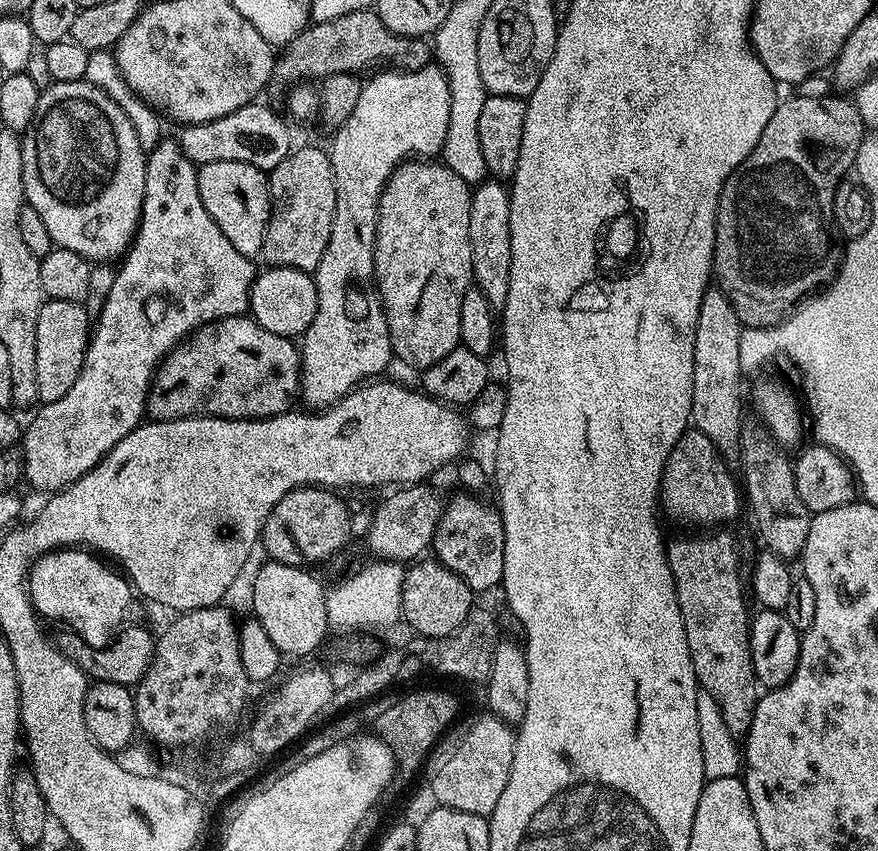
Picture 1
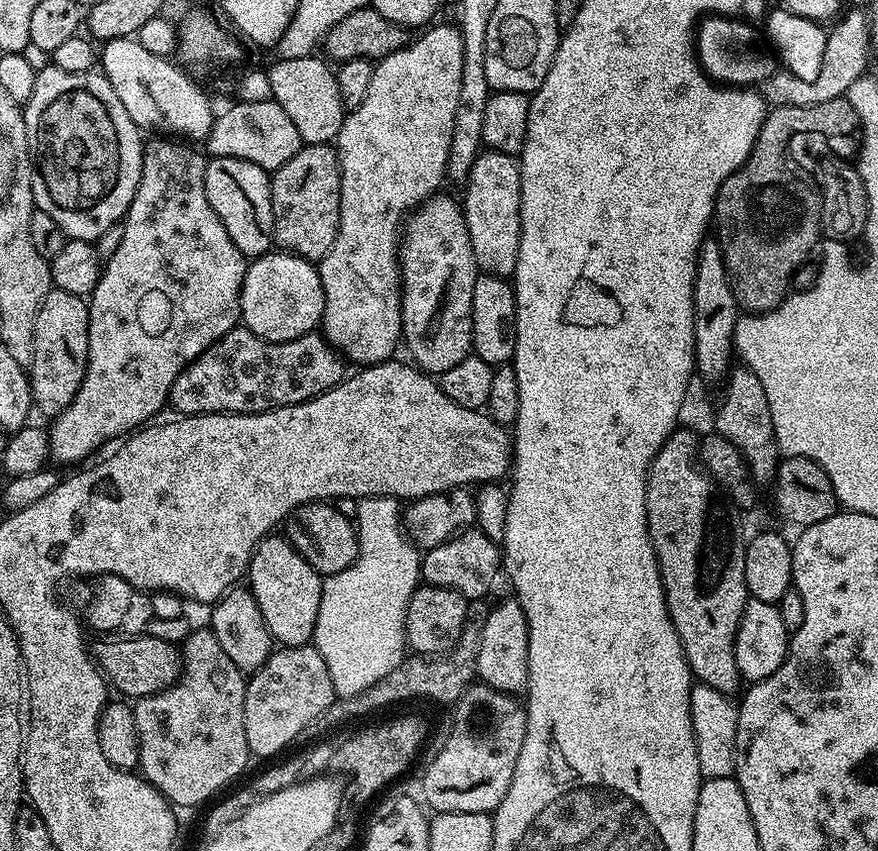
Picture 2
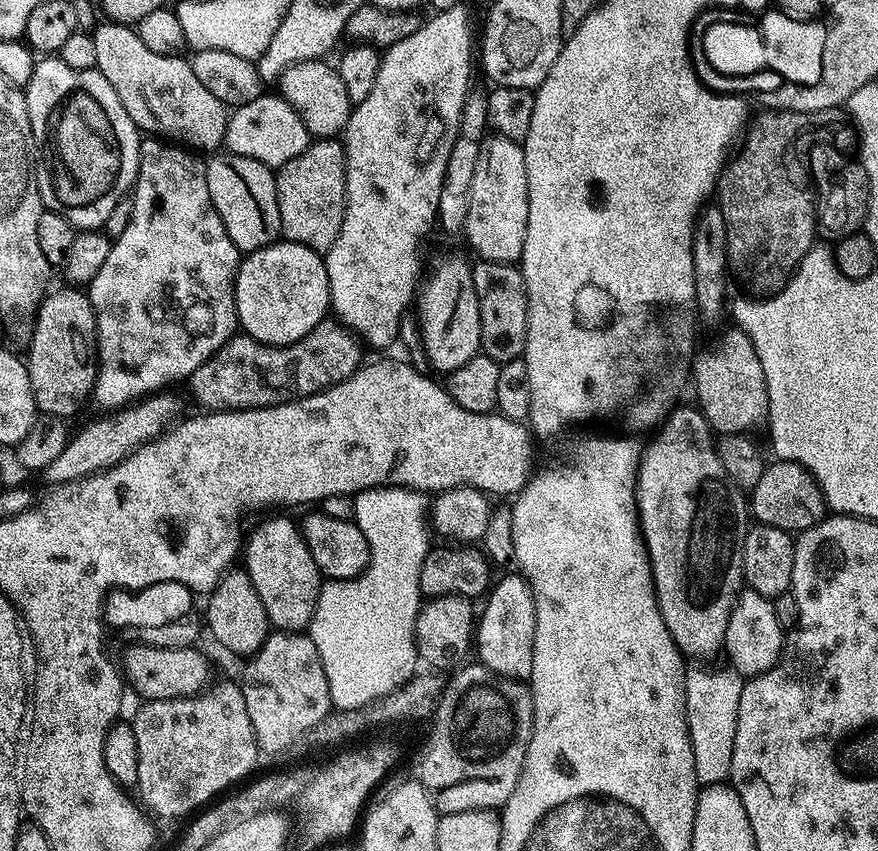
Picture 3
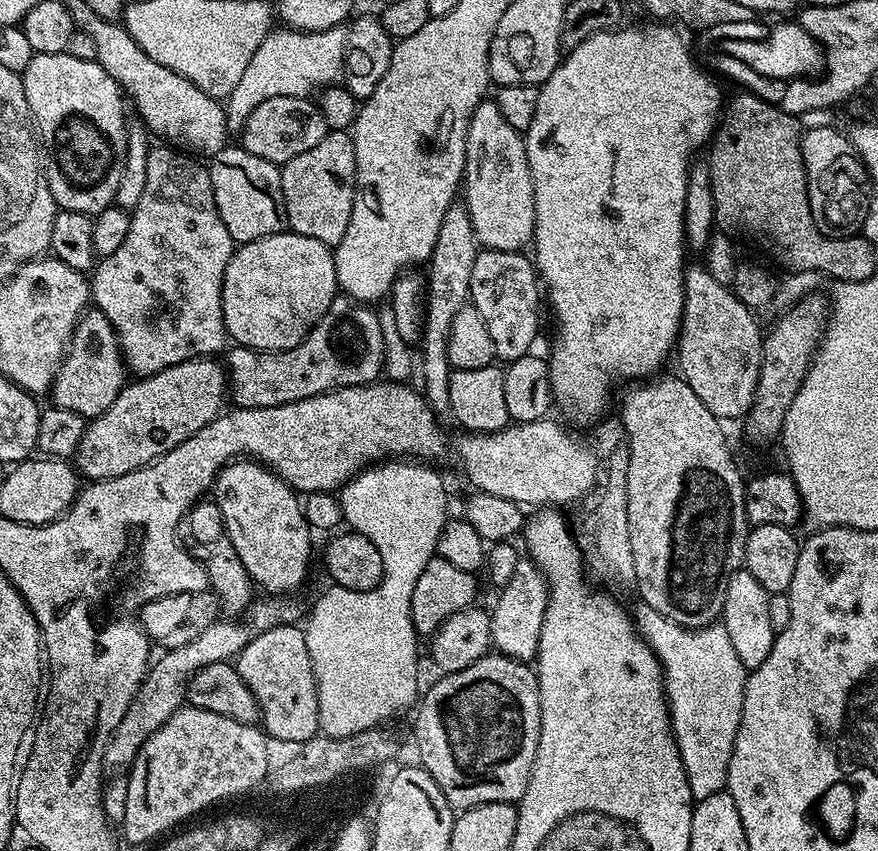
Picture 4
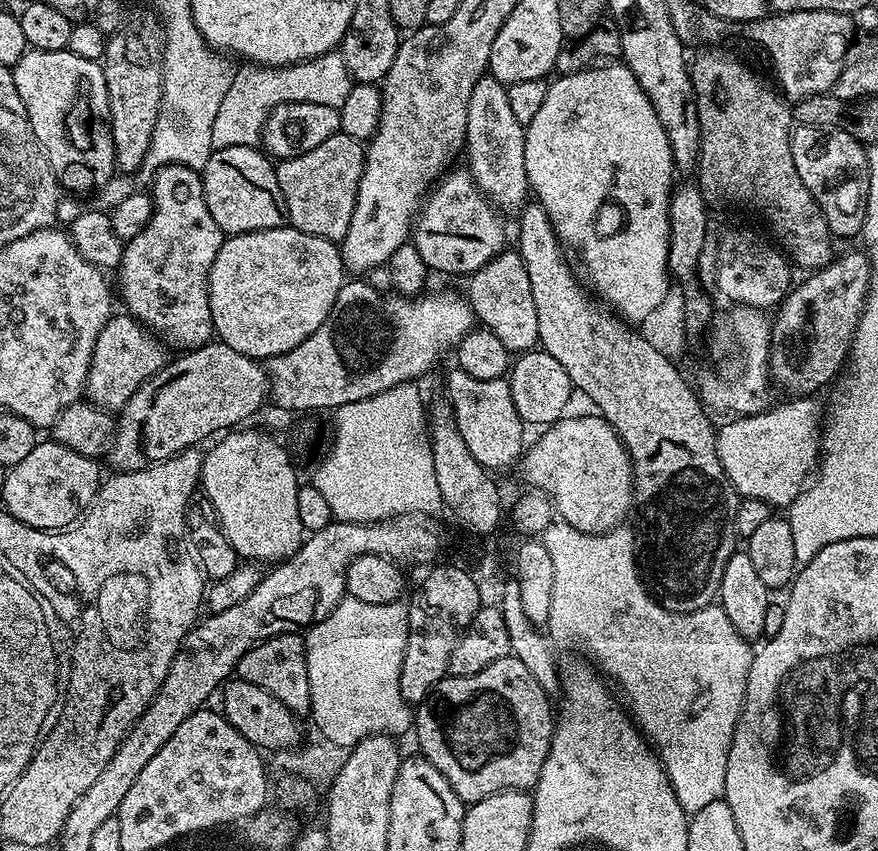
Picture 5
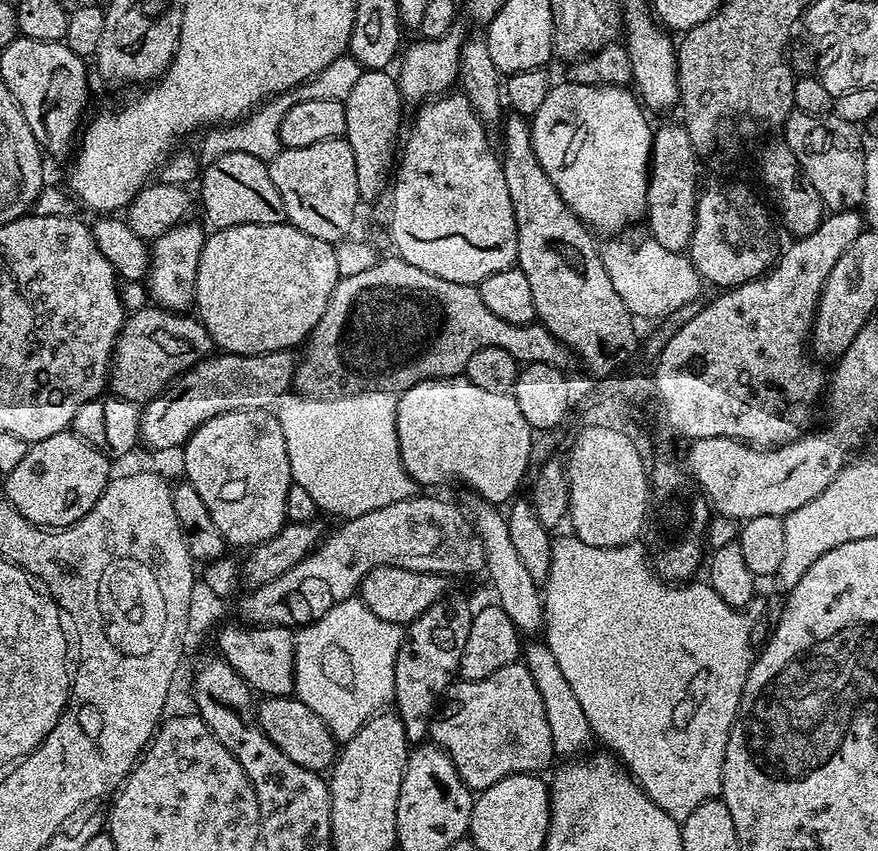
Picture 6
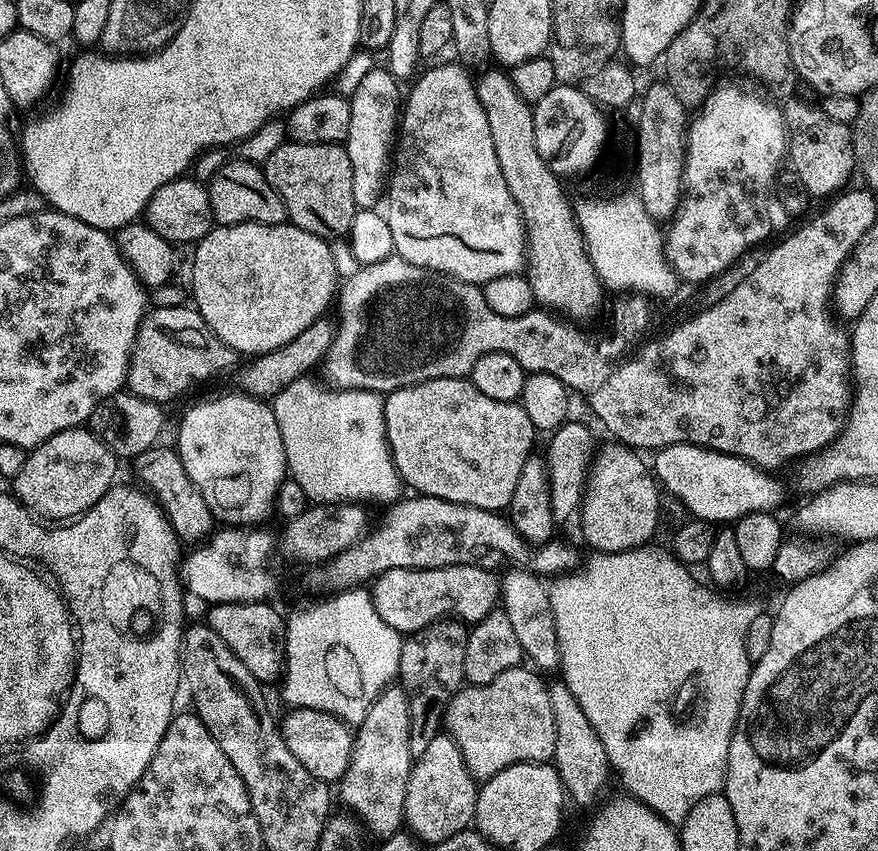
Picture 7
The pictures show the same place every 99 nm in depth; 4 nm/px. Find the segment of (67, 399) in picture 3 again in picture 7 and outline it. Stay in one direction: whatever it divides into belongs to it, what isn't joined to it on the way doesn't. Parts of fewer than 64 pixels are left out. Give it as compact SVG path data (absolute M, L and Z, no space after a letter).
M188 306L188 308L156 308L153 307L151 311L145 315L144 320L140 324L140 329L136 335L136 345L132 348L132 360L128 364L128 374L126 377L127 387L135 396L141 396L147 400L153 400L156 404L161 406L167 405L167 400L176 400L183 394L187 388L192 388L195 384L204 384L207 380L212 380L215 376L224 376L227 372L232 372L236 368L236 360L238 354L230 346L226 346L226 342L222 342L218 338L218 334L214 334L214 330L210 330L210 326L206 326L206 322L202 318L202 314L197 312L195 307Z

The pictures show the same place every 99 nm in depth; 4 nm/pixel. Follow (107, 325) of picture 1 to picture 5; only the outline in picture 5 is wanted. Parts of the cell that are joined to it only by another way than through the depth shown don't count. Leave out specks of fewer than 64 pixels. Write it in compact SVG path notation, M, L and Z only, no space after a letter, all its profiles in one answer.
M162 166L153 175L150 195L152 213L146 230L124 245L118 269L118 300L124 303L127 315L162 338L169 349L200 348L214 336L208 279L226 234L206 206L203 175L190 166Z

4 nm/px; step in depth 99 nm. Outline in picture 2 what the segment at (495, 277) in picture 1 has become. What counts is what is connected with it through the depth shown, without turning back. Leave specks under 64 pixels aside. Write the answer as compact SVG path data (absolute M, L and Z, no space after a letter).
M481 151L480 155L476 157L474 166L470 170L463 188L465 196L462 196L462 207L477 269L481 273L490 276L511 277L516 270L518 246L520 245L520 195L522 194L522 182L520 181L520 165L517 157L508 156L505 152Z

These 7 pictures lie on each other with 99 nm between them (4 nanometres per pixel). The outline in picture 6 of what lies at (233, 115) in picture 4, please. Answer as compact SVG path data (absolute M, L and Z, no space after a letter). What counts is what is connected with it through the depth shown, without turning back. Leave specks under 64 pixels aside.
M350 54L334 58L330 66L326 66L317 76L300 85L299 88L291 88L288 92L280 92L276 96L270 96L254 109L250 115L242 120L223 126L212 126L207 129L204 141L200 144L198 160L201 165L213 164L222 154L250 154L254 158L265 162L273 160L282 147L280 142L280 127L282 118L290 106L294 106L303 100L323 100L325 102L338 102L346 100L350 95L361 74L361 66Z

